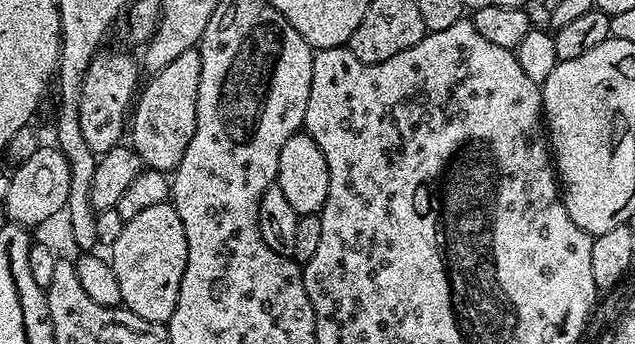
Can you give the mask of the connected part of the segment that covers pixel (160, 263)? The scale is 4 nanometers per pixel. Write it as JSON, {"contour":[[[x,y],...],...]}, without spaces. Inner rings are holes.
{"contour":[[[172,203],[147,206],[147,210],[125,221],[123,234],[115,238],[111,252],[115,278],[119,278],[121,304],[139,314],[139,318],[147,318],[147,322],[168,325],[171,314],[175,314],[175,302],[179,302],[179,286],[183,282],[183,270],[187,266],[187,234],[183,234],[183,222]]]}

